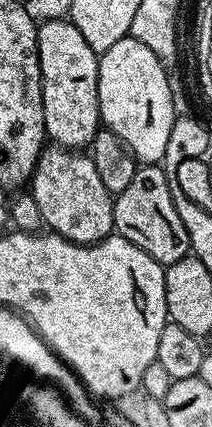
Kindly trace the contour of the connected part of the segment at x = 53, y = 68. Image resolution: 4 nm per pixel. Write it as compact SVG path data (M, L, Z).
M68 18L47 20L37 28L37 56L41 66L41 92L43 93L43 121L46 136L58 147L85 149L92 144L102 126L99 113L99 65L98 52L87 45L83 33L75 29Z

